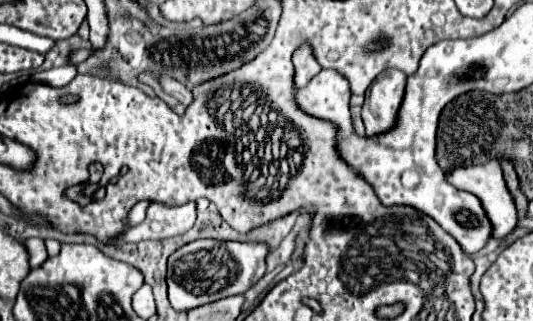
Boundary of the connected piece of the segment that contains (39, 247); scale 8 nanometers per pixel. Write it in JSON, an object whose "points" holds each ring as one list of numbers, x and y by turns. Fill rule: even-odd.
{"points":[[30,237,30,239,24,239,22,243,26,245,26,251,30,255,30,265,32,267,40,267,46,261,46,257,48,257,44,241,38,239,38,237]]}

